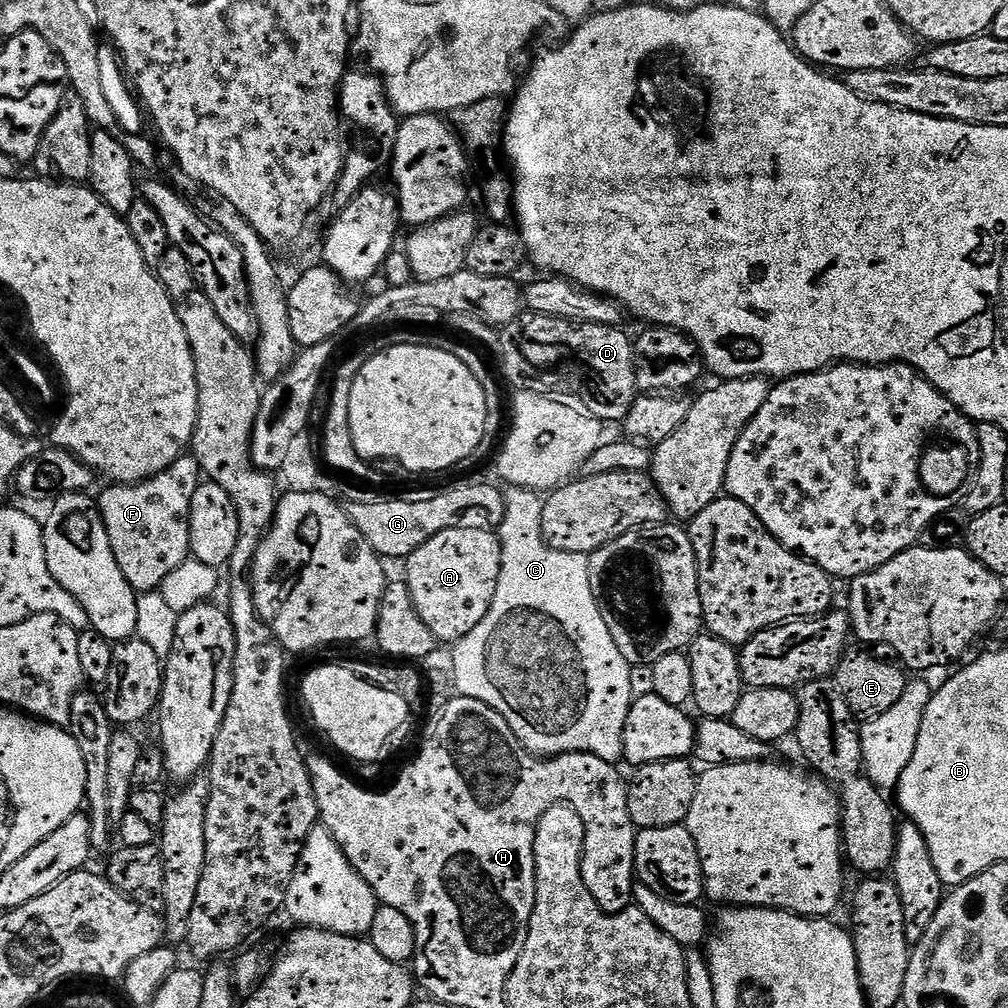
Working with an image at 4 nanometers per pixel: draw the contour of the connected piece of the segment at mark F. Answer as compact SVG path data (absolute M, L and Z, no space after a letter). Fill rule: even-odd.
M185 454L165 472L141 484L113 483L98 496L110 547L119 569L137 594L157 591L168 575L190 558L190 502L201 482L200 463L195 456Z

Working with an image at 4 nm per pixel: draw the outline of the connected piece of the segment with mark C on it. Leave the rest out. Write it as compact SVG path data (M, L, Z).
M507 485L503 494L506 514L498 529L502 546L498 590L486 618L452 648L456 691L498 710L498 714L506 718L510 730L514 730L525 748L537 757L589 752L619 765L624 760L622 734L626 714L634 699L634 668L622 658L618 646L614 646L610 626L606 626L606 618L602 618L602 610L598 610L594 590L590 590L589 557L554 550L547 544L542 534L544 503L539 493Z

